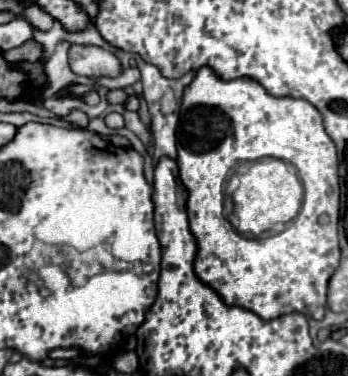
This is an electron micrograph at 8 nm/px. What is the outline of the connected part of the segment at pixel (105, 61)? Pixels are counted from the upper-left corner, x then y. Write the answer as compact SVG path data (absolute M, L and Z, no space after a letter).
M70 46L70 68L78 76L88 78L116 78L122 74L120 60L96 46Z

